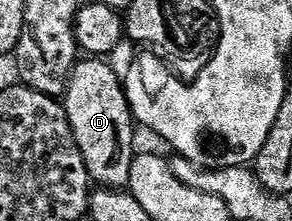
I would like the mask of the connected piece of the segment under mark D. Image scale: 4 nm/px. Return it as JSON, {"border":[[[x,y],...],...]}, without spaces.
{"border":[[[81,59],[65,83],[63,104],[75,143],[89,172],[90,182],[103,189],[124,190],[131,179],[135,117],[122,78],[105,59]]]}

